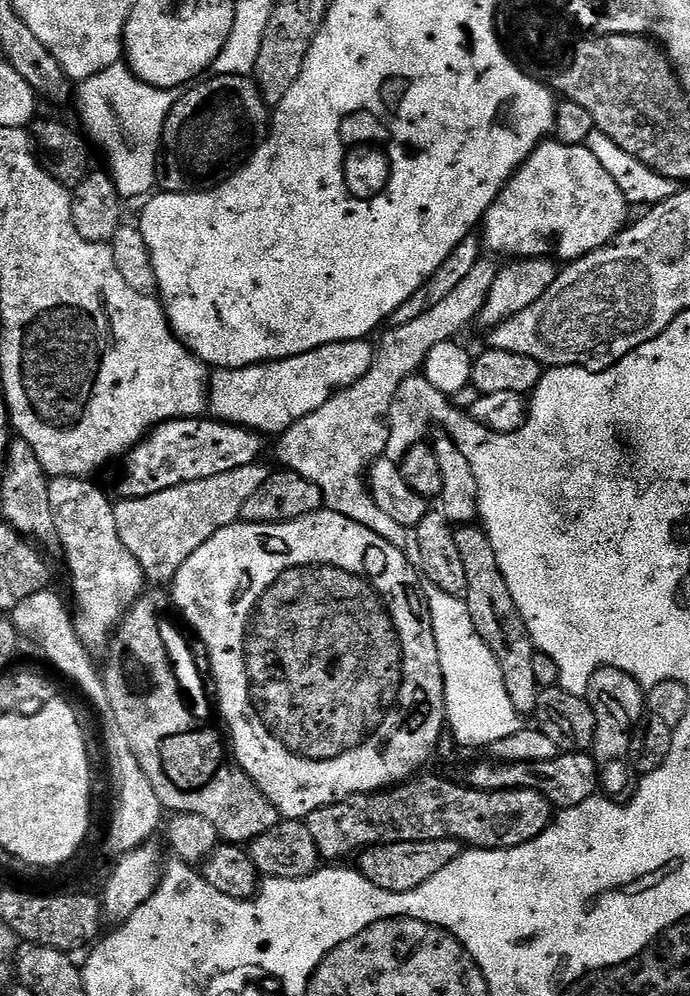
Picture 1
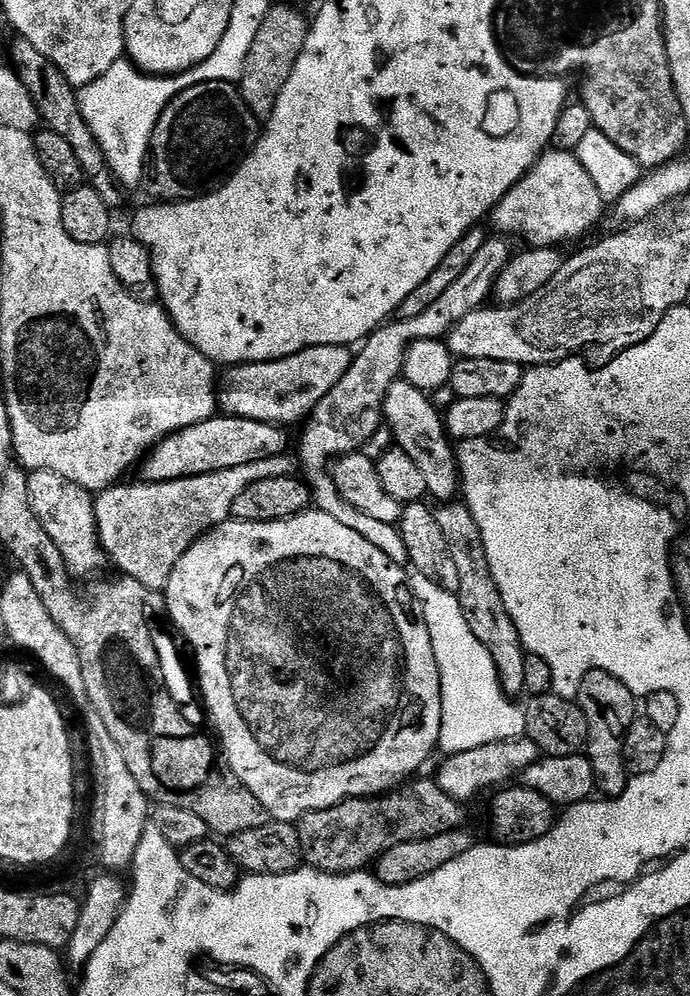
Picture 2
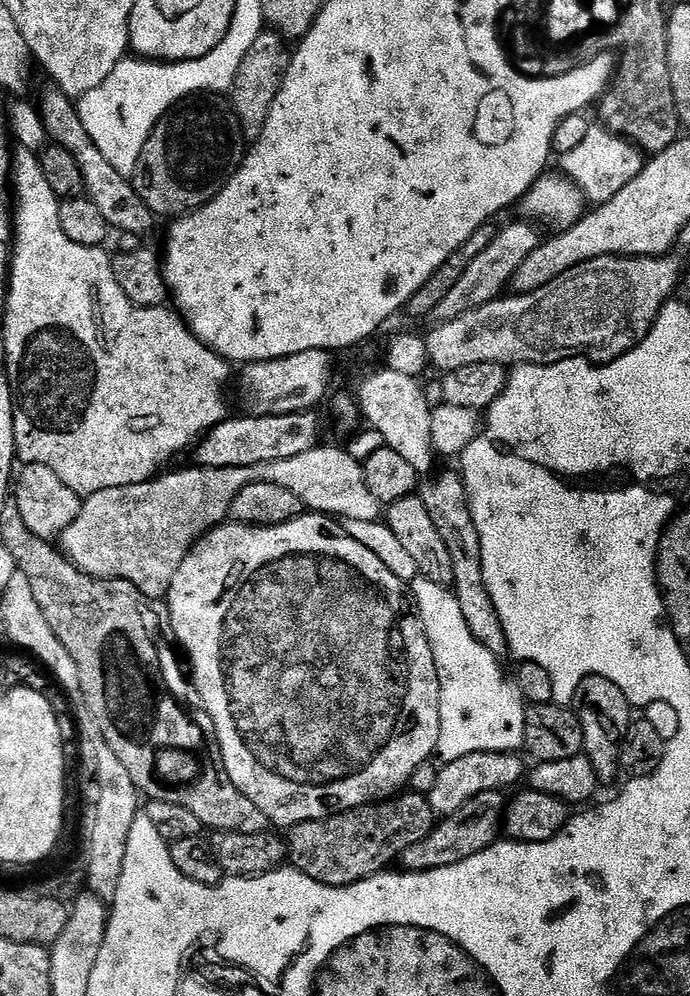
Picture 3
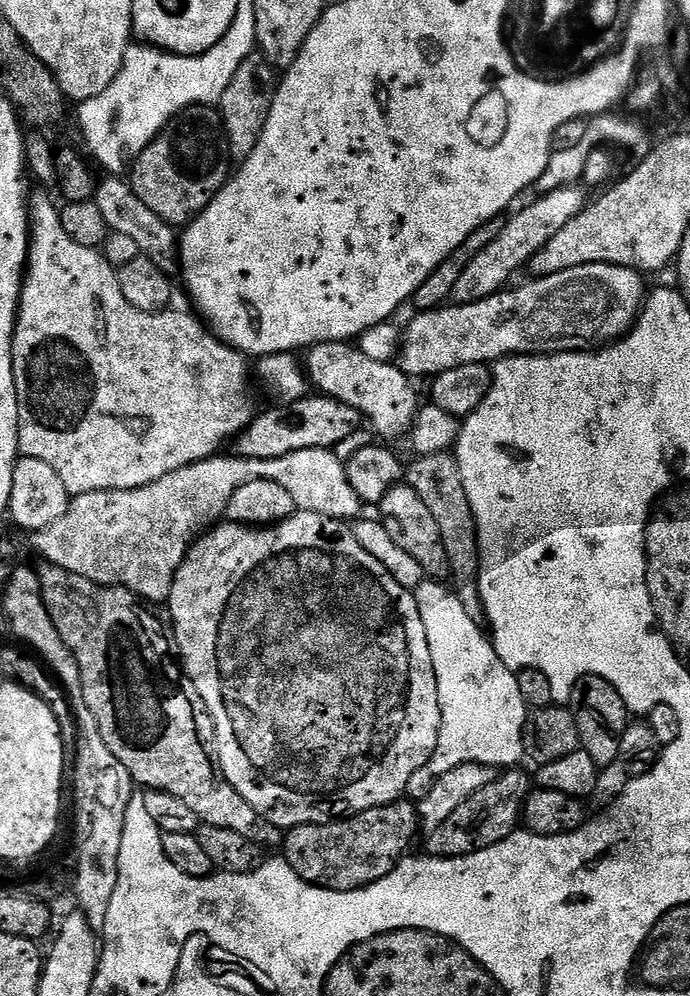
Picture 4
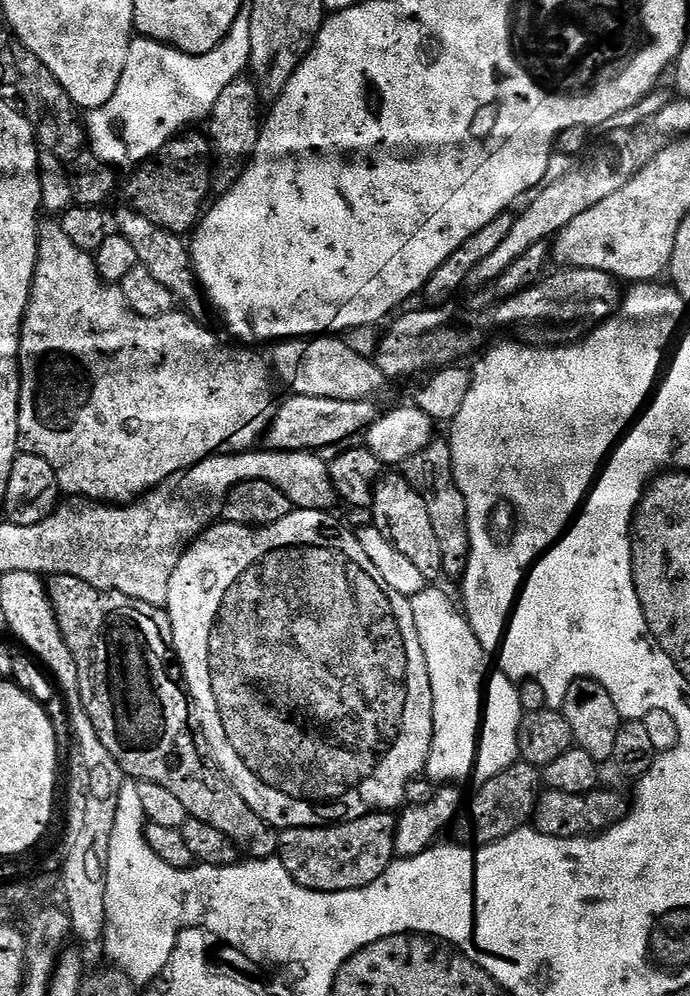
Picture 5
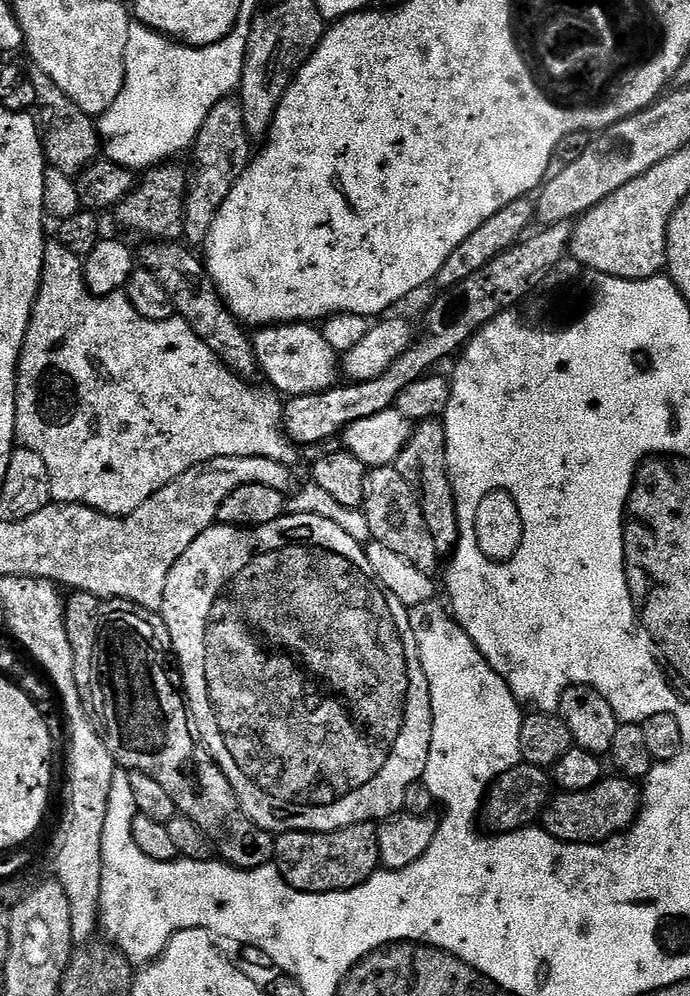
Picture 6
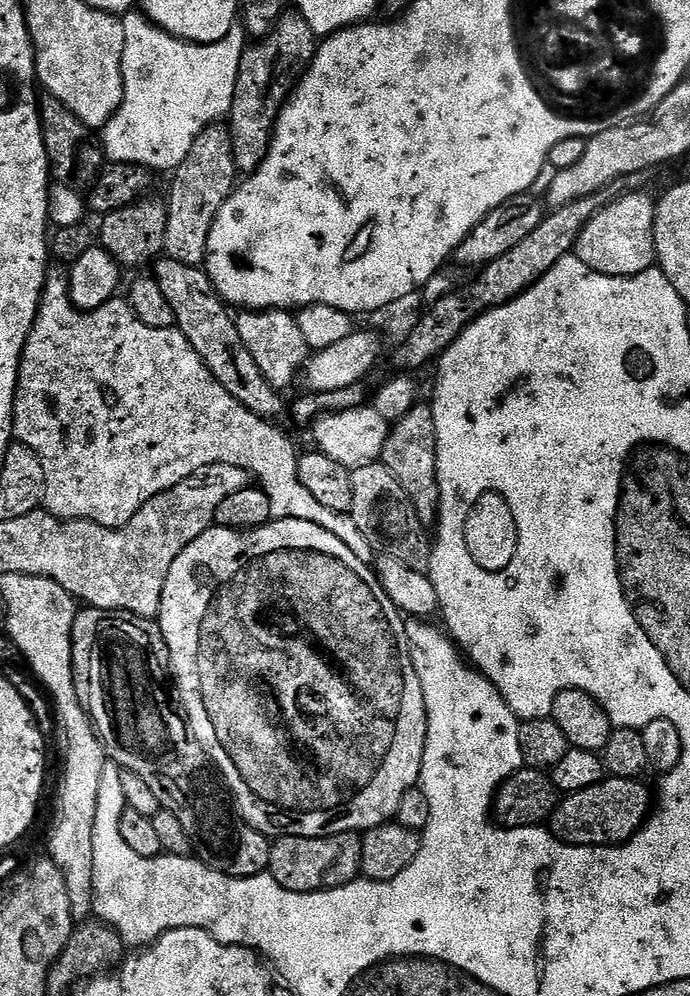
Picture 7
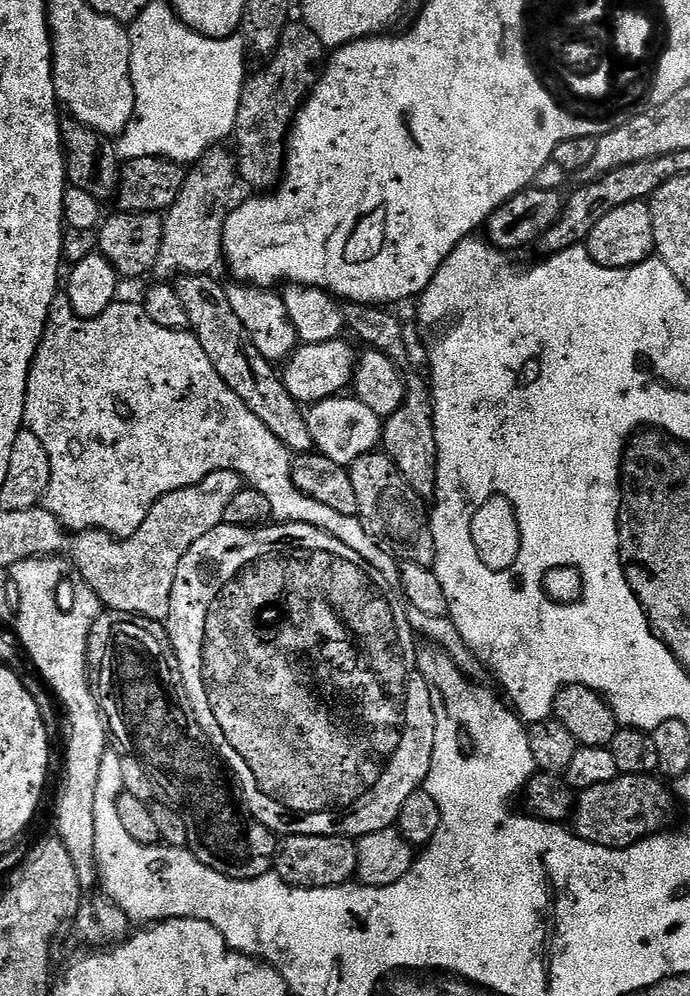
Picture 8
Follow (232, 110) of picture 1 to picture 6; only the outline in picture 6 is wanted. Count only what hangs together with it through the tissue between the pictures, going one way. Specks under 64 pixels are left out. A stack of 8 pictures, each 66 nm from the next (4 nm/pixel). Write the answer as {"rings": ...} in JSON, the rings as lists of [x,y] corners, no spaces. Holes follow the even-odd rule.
{"rings":[[[165,162],[159,166],[153,166],[143,173],[142,179],[136,187],[128,193],[128,196],[114,209],[114,215],[120,219],[120,224],[124,228],[129,228],[132,232],[144,236],[140,238],[151,238],[156,242],[176,242],[181,239],[184,233],[184,198],[189,182],[189,177],[184,176],[182,169],[176,162]]]}

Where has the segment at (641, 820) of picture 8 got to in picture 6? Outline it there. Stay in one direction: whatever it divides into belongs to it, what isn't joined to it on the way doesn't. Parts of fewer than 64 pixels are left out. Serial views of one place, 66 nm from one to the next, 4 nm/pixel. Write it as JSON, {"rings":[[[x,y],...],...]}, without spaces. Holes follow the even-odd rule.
{"rings":[[[605,778],[590,790],[553,795],[542,817],[544,831],[568,844],[602,844],[612,836],[628,831],[640,814],[642,788],[637,781],[615,779]]]}

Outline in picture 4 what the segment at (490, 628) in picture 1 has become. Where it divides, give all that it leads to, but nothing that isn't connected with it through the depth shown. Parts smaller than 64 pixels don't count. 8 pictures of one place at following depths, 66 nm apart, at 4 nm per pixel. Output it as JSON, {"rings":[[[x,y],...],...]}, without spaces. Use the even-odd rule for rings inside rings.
{"rings":[[[444,451],[429,456],[421,456],[414,459],[413,464],[409,463],[406,468],[406,482],[414,490],[418,490],[418,495],[422,497],[422,502],[430,510],[434,522],[438,522],[438,534],[442,534],[442,546],[446,546],[446,558],[450,562],[450,576],[454,583],[454,591],[466,606],[466,614],[470,618],[479,621],[484,615],[484,607],[480,605],[480,543],[476,533],[476,523],[474,522],[474,510],[470,510],[470,498],[466,498],[466,486],[462,486],[462,474],[460,464],[456,461],[455,455],[451,451]]]}

